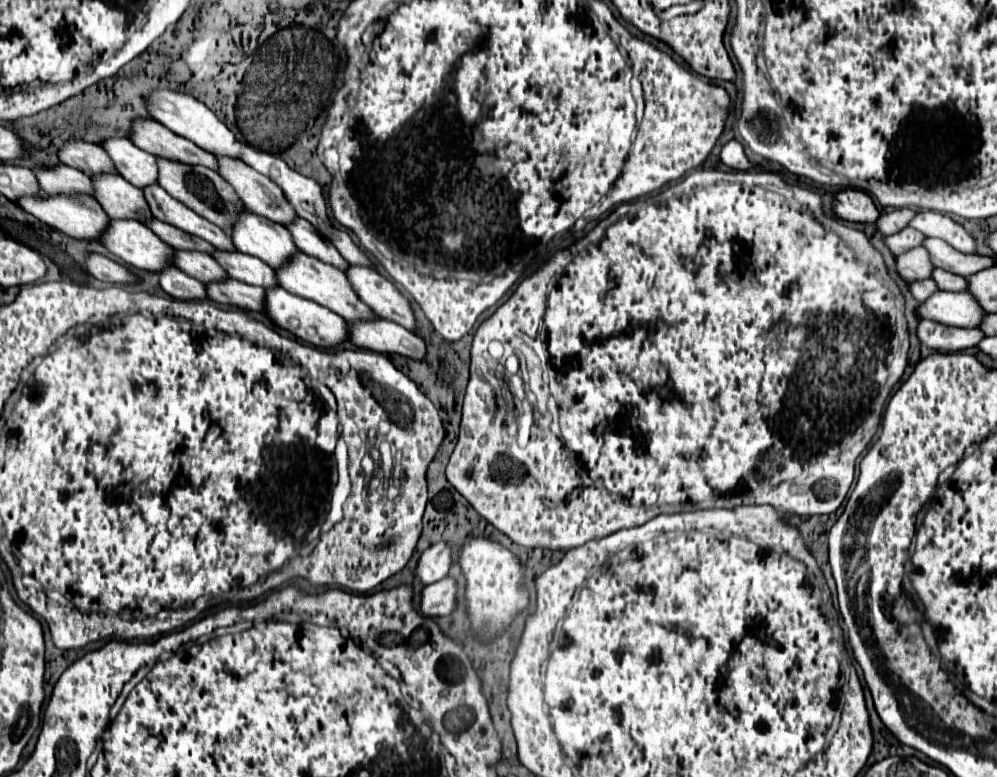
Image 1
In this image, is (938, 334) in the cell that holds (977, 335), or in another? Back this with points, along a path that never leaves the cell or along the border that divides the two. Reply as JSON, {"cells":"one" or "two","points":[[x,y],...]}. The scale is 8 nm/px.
{"cells":"one","points":[[944,340]]}

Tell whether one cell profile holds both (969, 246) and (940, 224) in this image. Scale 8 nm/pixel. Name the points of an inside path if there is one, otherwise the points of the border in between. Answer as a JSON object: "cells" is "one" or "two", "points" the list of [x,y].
{"cells":"one","points":[[949,237]]}

